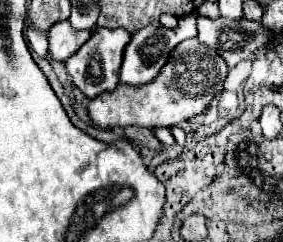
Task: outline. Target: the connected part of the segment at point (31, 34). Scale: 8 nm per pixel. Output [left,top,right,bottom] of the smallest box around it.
[26,26,48,56]

